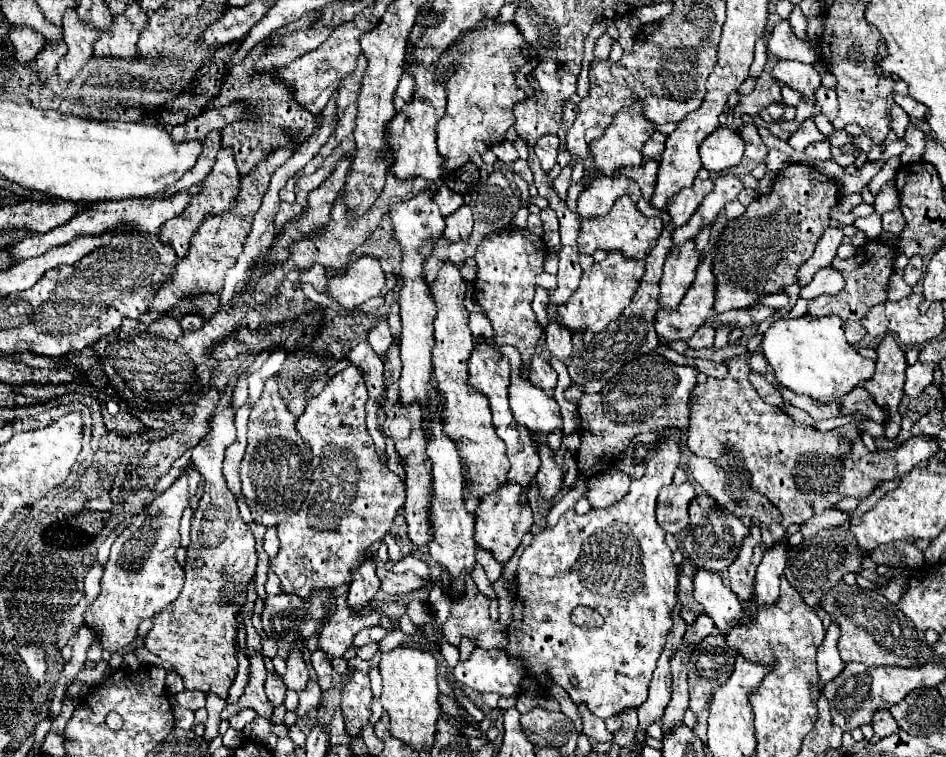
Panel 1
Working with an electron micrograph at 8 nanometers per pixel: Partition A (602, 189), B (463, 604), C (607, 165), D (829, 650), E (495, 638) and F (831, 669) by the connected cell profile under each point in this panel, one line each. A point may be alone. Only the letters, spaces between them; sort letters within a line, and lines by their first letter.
A
B E
C
D F

